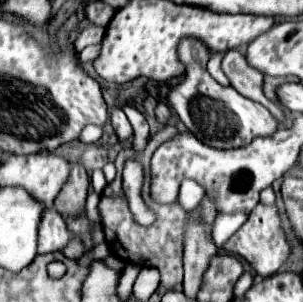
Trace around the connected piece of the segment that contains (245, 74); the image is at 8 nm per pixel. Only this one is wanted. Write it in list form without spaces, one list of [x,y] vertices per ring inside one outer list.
[[[234,49],[234,51],[226,51],[224,59],[222,59],[222,71],[226,73],[226,77],[230,79],[230,85],[242,93],[244,97],[248,99],[254,99],[258,103],[262,103],[274,117],[276,121],[280,123],[280,127],[284,127],[284,121],[286,121],[286,115],[282,111],[282,107],[274,101],[270,101],[264,91],[262,91],[262,85],[264,85],[264,75],[260,71],[254,71],[248,63],[246,63],[246,57]]]

